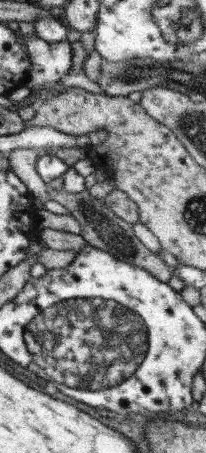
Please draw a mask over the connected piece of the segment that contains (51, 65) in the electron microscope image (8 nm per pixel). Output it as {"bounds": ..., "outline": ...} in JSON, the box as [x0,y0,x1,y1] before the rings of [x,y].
{"bounds":[19,34,74,88],"outline":[[[19,34],[19,37],[30,60],[27,88],[54,86],[71,70],[74,52],[68,38],[50,43],[37,35],[24,37]]]}

